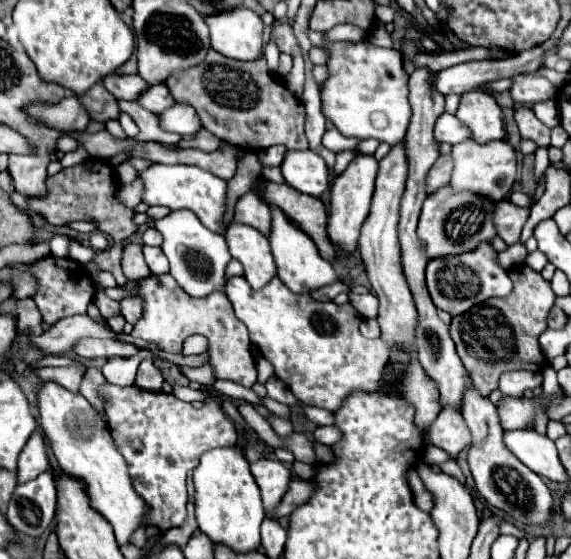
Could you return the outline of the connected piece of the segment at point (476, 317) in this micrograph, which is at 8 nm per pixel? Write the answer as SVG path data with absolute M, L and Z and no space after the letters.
M517 265L509 269L509 273L513 281L513 293L509 297L483 301L465 315L457 315L451 321L451 339L455 341L457 355L461 357L473 379L473 385L483 393L483 397L497 389L497 379L503 371L541 371L545 367L545 357L537 339L547 329L547 317L555 303L555 293L551 283L527 265Z

